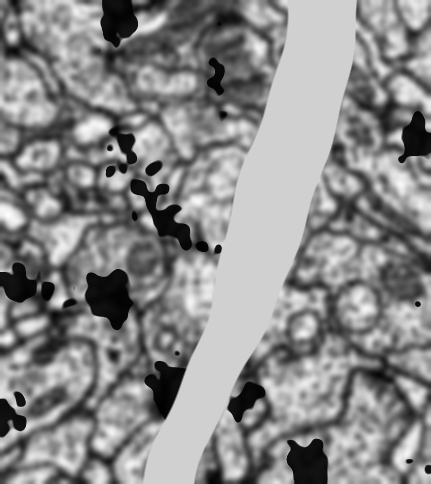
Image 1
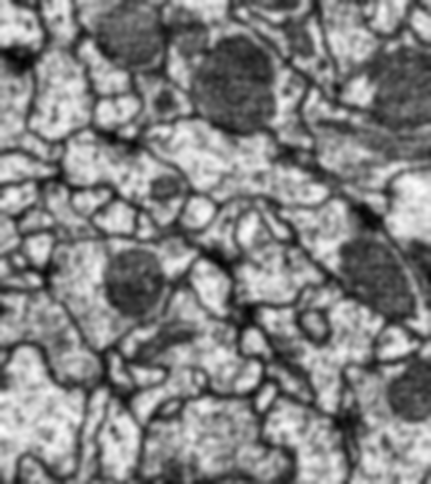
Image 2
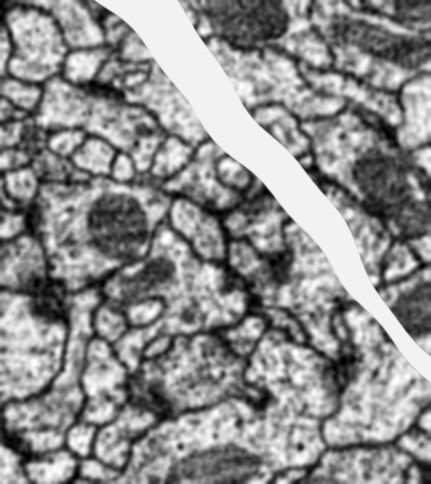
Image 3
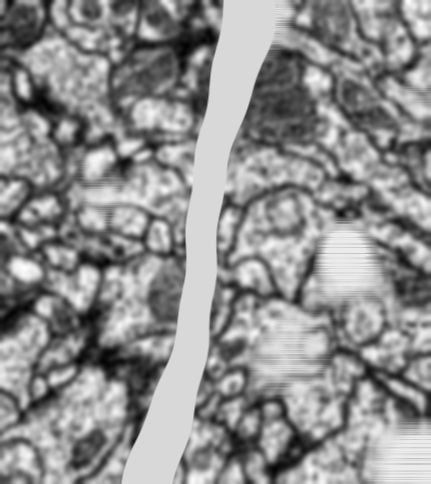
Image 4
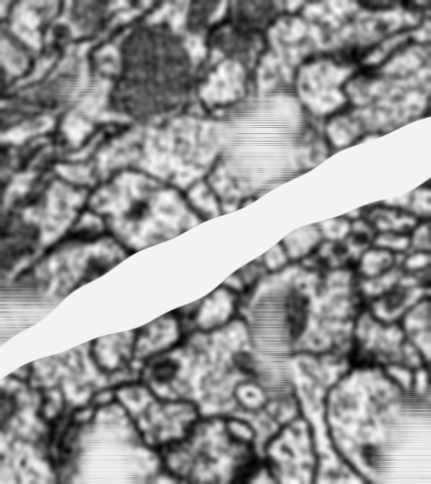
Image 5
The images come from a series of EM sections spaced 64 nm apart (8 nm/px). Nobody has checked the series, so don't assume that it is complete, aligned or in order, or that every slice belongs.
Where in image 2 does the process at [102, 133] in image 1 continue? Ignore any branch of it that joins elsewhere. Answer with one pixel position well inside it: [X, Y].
[110, 113]

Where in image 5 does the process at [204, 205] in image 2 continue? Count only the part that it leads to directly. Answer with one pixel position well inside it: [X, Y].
[200, 197]

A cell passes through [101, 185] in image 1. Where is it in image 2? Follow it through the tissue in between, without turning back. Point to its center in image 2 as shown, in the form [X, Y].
[117, 218]

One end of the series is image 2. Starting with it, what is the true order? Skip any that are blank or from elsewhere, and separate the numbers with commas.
2, 3, 5, 4, 1

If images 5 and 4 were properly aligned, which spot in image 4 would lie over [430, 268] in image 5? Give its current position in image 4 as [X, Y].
[16, 279]

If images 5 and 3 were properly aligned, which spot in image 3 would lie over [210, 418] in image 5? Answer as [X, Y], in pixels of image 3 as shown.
[187, 333]

